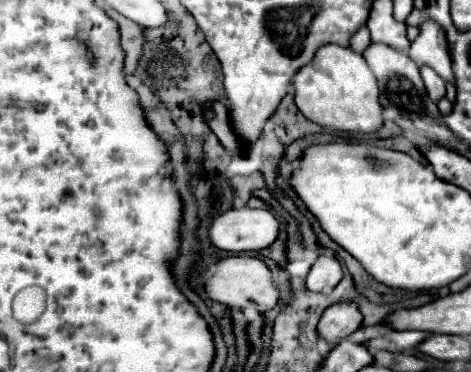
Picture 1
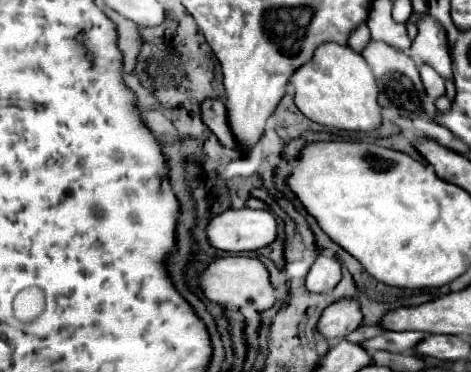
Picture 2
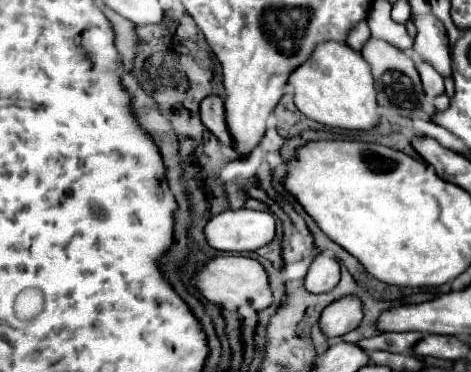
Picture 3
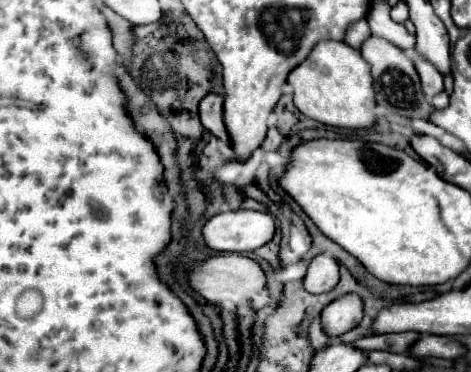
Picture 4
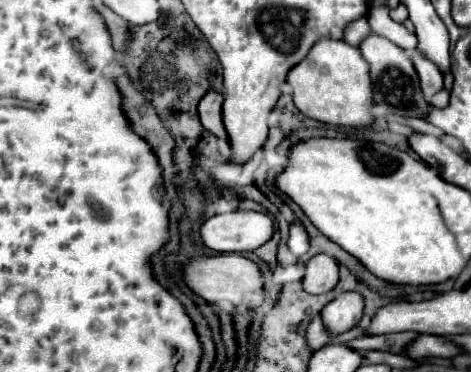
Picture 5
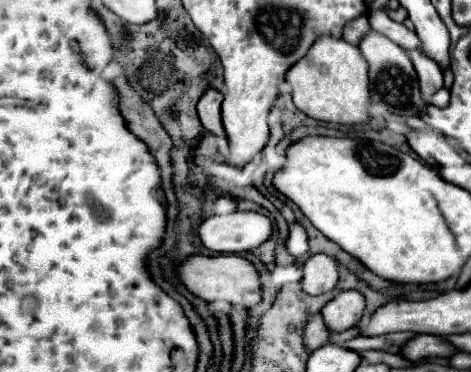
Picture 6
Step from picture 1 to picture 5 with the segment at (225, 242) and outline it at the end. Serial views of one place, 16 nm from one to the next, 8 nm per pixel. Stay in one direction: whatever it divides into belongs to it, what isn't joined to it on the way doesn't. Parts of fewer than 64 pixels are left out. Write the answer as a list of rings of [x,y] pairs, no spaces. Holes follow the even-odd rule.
[[[236,210],[212,216],[202,226],[202,240],[216,252],[250,252],[274,234],[274,220],[254,210]]]

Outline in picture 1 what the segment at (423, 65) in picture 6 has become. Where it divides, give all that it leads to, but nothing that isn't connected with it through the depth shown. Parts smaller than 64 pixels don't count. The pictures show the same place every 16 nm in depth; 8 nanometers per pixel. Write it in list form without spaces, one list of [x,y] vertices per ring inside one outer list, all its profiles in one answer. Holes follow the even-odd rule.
[[[420,68],[420,74],[422,74],[422,80],[426,84],[428,96],[436,102],[442,100],[446,96],[446,82],[436,72],[432,72],[432,68]]]

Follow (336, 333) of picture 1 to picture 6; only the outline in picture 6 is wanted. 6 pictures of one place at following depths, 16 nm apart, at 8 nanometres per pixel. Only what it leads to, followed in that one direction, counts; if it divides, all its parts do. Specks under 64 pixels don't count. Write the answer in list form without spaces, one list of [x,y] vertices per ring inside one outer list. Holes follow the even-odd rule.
[[[340,292],[322,308],[322,318],[326,328],[336,334],[354,328],[362,320],[364,296],[360,292]]]

